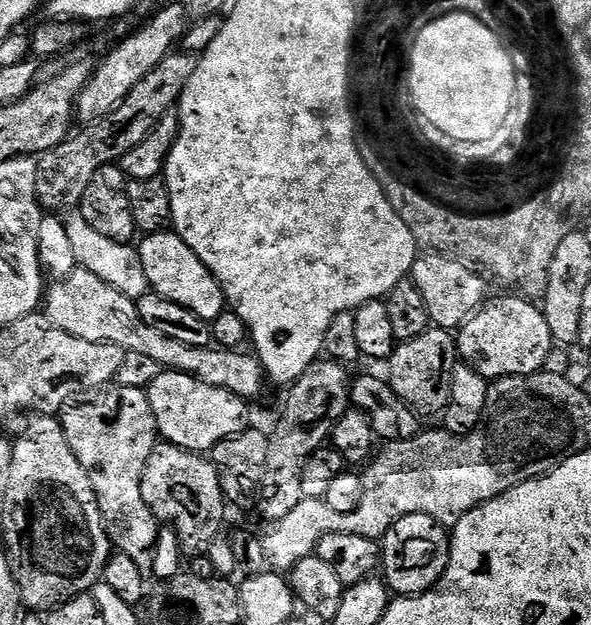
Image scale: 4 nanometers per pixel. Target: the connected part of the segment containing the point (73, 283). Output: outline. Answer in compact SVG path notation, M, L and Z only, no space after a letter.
M81 265L75 267L67 278L49 284L44 295L44 314L52 321L52 325L64 329L64 333L72 333L72 337L80 337L93 343L120 345L120 349L132 349L132 353L152 357L152 361L156 361L167 371L191 375L208 385L228 389L241 399L254 401L262 391L264 372L262 364L253 354L224 351L213 346L183 345L182 342L167 337L144 322L135 300L120 293L120 289L112 289L108 281L100 281L96 273Z

